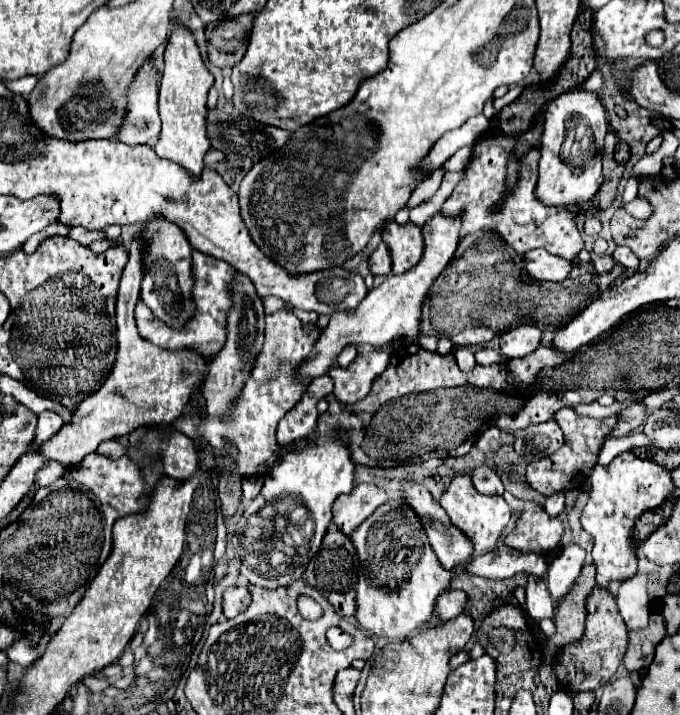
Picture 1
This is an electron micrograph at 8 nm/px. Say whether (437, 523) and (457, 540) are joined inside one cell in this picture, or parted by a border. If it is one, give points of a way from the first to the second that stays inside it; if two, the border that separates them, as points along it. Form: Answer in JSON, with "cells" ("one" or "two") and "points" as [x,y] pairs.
{"cells":"one","points":[[448,532]]}

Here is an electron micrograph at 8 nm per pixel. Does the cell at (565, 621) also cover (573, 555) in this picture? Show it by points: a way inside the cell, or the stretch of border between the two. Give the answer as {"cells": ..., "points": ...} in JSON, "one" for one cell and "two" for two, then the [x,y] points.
{"cells":"two","points":[[557,607],[561,605],[561,601],[573,589],[577,579],[581,577],[581,571],[585,565]]}

